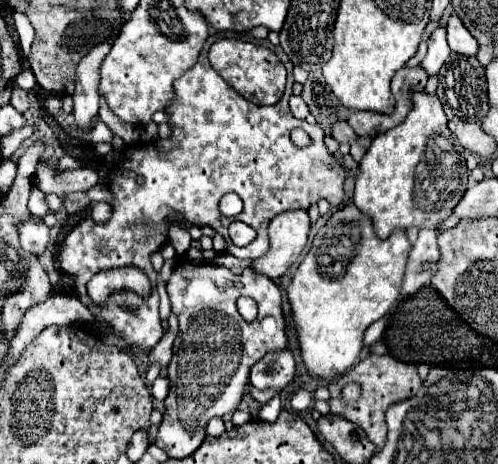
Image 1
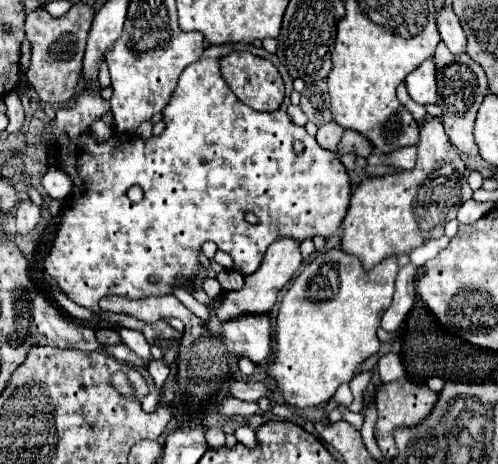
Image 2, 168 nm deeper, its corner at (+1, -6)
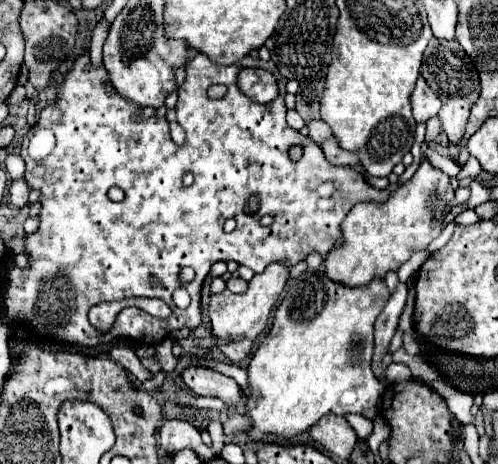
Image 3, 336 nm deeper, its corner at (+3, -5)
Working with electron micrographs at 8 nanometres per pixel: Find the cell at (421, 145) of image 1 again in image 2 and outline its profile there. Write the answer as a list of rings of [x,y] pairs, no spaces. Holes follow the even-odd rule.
[[[438,116],[420,124],[416,148],[418,160],[412,170],[388,164],[394,172],[362,180],[350,198],[350,208],[344,218],[342,248],[358,256],[366,270],[382,262],[386,256],[400,256],[422,246],[426,240],[444,236],[446,222],[456,218],[458,208],[472,198],[466,180],[466,164],[450,144]]]

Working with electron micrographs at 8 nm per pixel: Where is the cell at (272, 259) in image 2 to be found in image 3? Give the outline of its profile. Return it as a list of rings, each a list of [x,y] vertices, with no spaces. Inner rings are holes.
[[[272,263],[272,267],[266,267],[264,273],[252,277],[246,293],[238,295],[238,293],[224,289],[222,293],[212,295],[210,307],[208,307],[208,315],[212,319],[212,337],[222,339],[222,341],[256,339],[264,331],[270,309],[272,309],[274,301],[278,299],[278,295],[282,293],[286,281],[288,281],[288,267],[280,267],[280,265]]]

